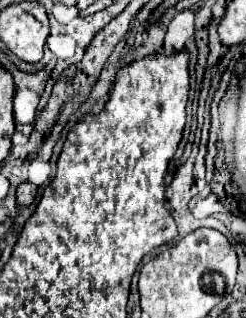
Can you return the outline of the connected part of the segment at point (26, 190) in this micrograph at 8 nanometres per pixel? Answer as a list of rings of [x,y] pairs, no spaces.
[[[21,183],[17,187],[17,205],[19,207],[29,207],[35,201],[37,187],[33,183]]]

